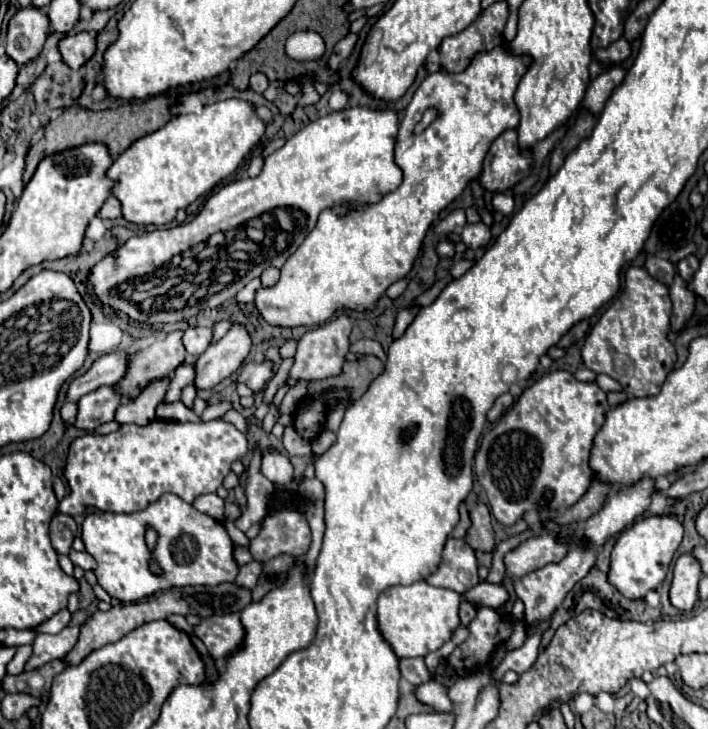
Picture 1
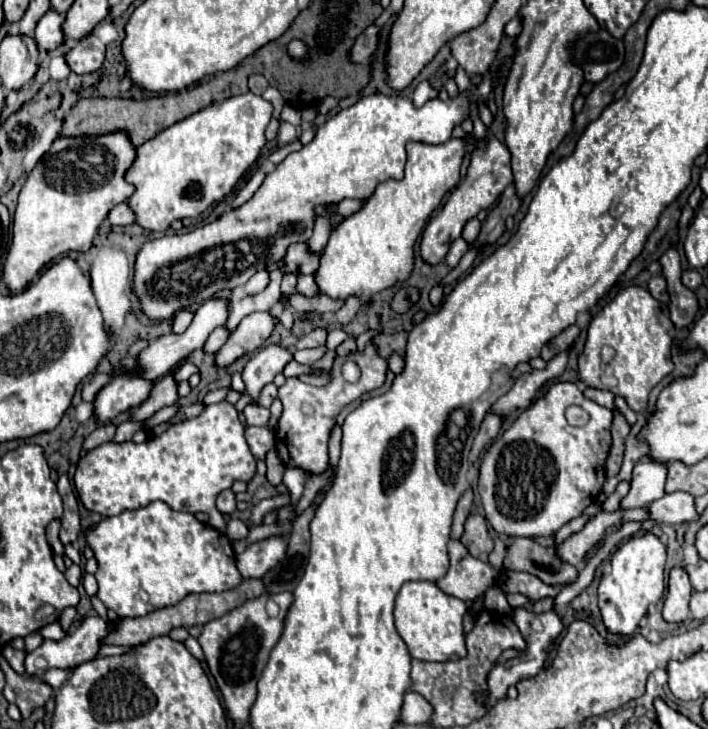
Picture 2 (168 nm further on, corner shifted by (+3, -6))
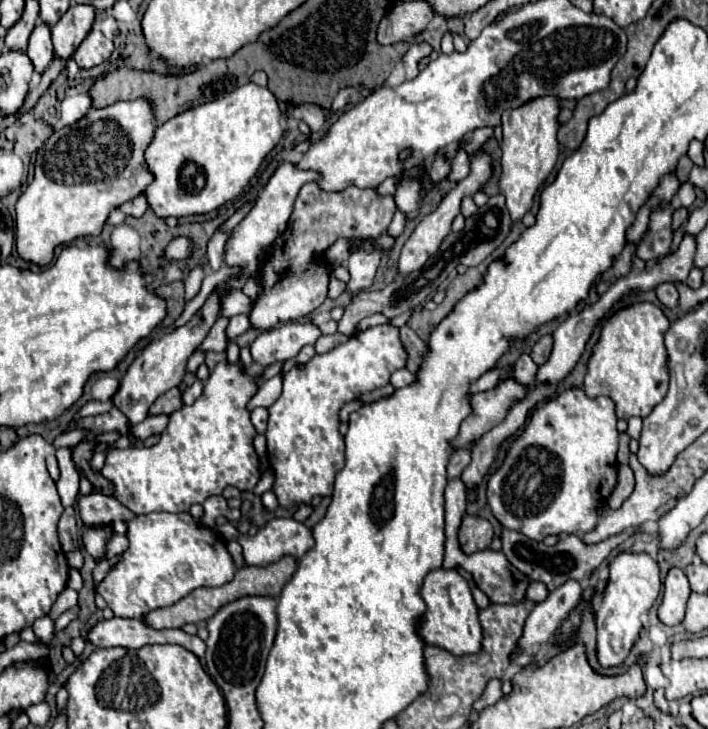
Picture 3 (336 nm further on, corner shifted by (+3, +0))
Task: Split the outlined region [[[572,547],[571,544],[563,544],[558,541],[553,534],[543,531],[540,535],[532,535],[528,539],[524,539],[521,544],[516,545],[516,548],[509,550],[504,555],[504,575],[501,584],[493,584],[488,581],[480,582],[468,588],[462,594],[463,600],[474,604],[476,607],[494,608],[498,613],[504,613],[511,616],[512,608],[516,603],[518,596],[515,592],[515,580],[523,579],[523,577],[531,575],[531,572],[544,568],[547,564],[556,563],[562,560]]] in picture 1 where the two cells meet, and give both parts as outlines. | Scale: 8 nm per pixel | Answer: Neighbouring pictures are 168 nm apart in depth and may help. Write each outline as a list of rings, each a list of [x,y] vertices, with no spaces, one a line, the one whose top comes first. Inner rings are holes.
[[[543,531],[540,535],[532,535],[524,539],[516,548],[504,555],[504,575],[501,585],[508,591],[508,600],[504,601],[496,612],[511,616],[512,608],[518,596],[515,592],[515,580],[531,575],[531,572],[544,568],[547,564],[562,560],[572,547],[563,544],[553,534]]]
[[[488,581],[480,582],[468,588],[461,595],[463,600],[474,604],[476,607],[498,608],[504,601],[508,600],[508,591],[501,584],[493,584]]]

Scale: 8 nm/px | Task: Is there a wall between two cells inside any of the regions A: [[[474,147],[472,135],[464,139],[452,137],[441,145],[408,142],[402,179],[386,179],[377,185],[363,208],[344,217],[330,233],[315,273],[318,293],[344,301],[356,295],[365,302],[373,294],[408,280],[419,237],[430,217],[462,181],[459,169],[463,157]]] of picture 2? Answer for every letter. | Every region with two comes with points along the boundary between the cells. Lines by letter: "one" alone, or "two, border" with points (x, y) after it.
A: one

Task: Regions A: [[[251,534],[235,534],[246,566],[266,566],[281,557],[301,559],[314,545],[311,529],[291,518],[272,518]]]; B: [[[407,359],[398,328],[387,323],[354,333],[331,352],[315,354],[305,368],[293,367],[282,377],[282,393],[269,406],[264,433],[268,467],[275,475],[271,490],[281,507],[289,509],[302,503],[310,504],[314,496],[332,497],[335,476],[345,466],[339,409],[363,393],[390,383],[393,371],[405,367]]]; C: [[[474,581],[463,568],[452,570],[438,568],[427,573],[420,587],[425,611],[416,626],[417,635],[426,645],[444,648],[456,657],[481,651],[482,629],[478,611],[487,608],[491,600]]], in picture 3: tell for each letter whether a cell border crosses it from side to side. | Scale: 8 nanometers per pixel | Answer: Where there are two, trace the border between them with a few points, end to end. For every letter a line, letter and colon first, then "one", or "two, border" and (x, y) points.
A: one
B: one
C: two, border (457, 569), (467, 581), (472, 599), (479, 610)

